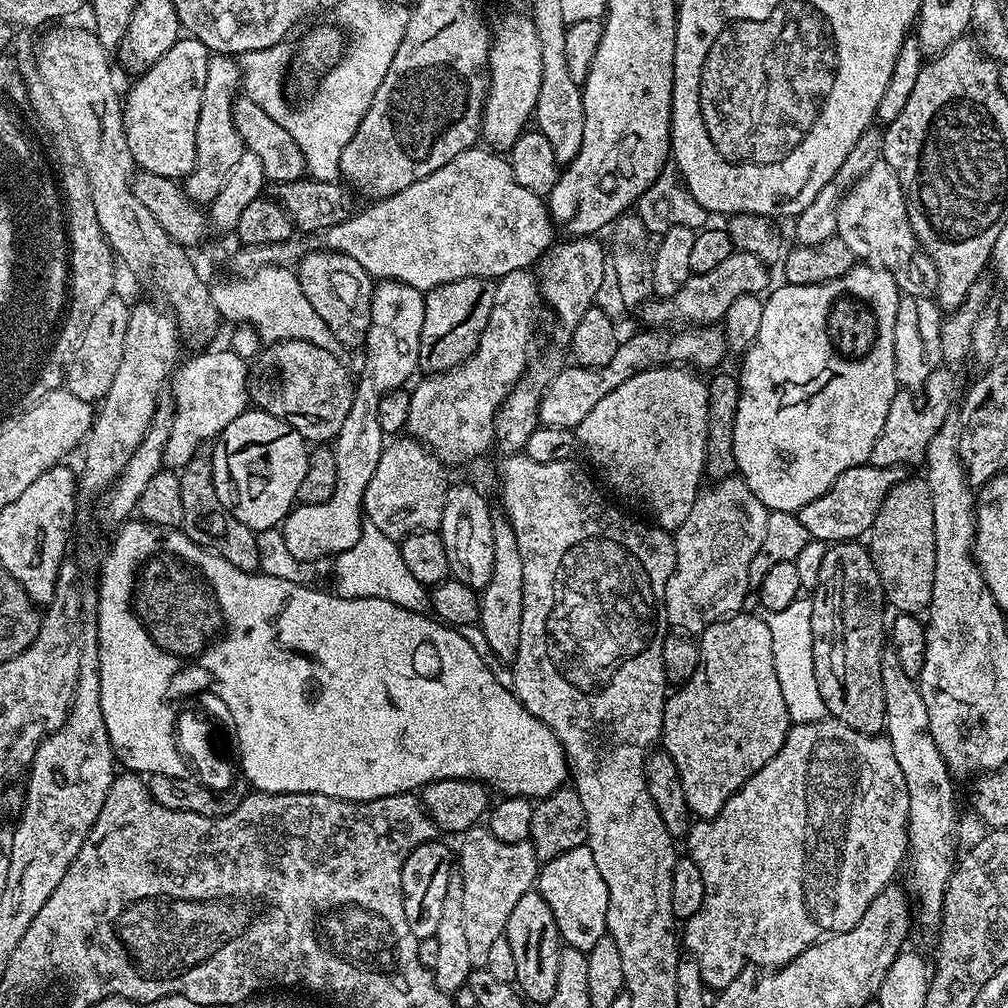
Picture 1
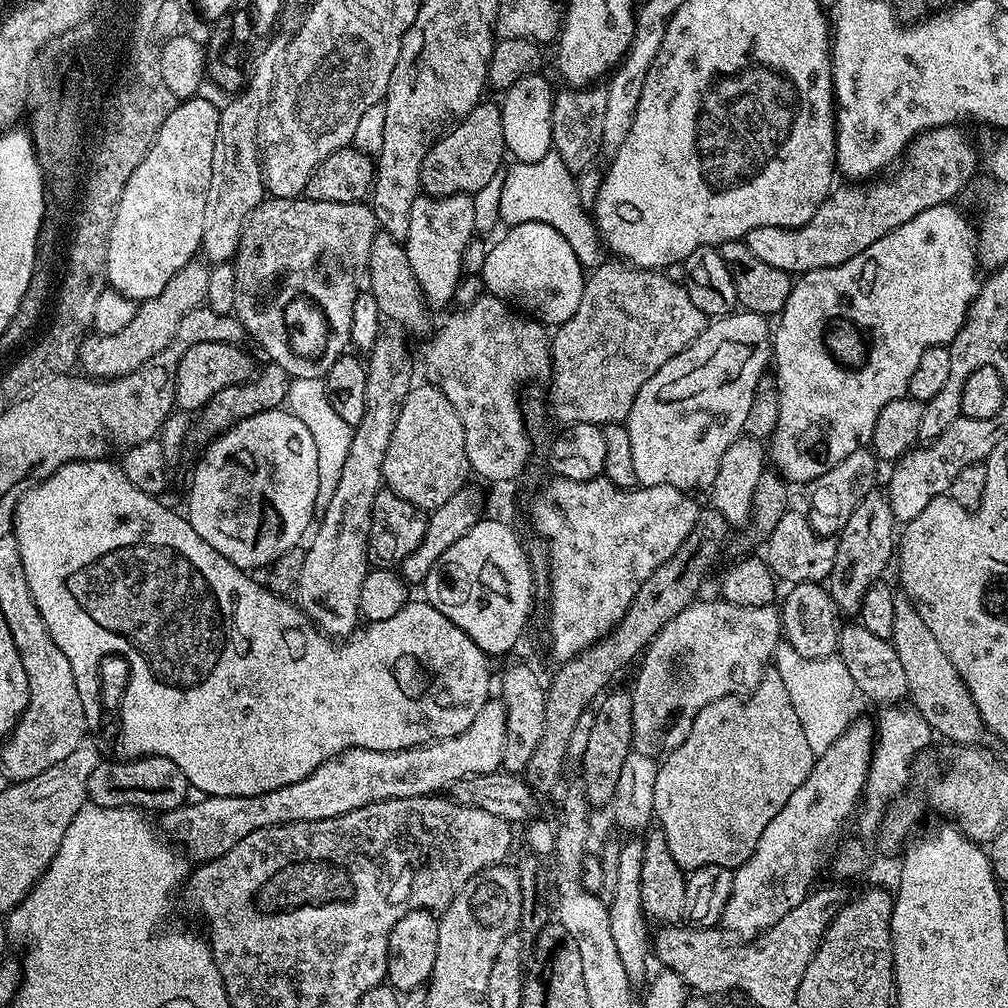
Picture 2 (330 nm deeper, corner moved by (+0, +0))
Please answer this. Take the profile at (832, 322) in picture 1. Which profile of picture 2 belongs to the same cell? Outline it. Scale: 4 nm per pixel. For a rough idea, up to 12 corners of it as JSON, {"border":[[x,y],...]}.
{"border":[[955,203],[793,283],[771,463],[867,445],[980,292]]}

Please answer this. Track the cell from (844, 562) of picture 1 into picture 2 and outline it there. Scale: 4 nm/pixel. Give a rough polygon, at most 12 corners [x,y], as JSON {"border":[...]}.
{"border":[[873,490],[838,533],[826,587],[852,618],[894,556],[894,519]]}

